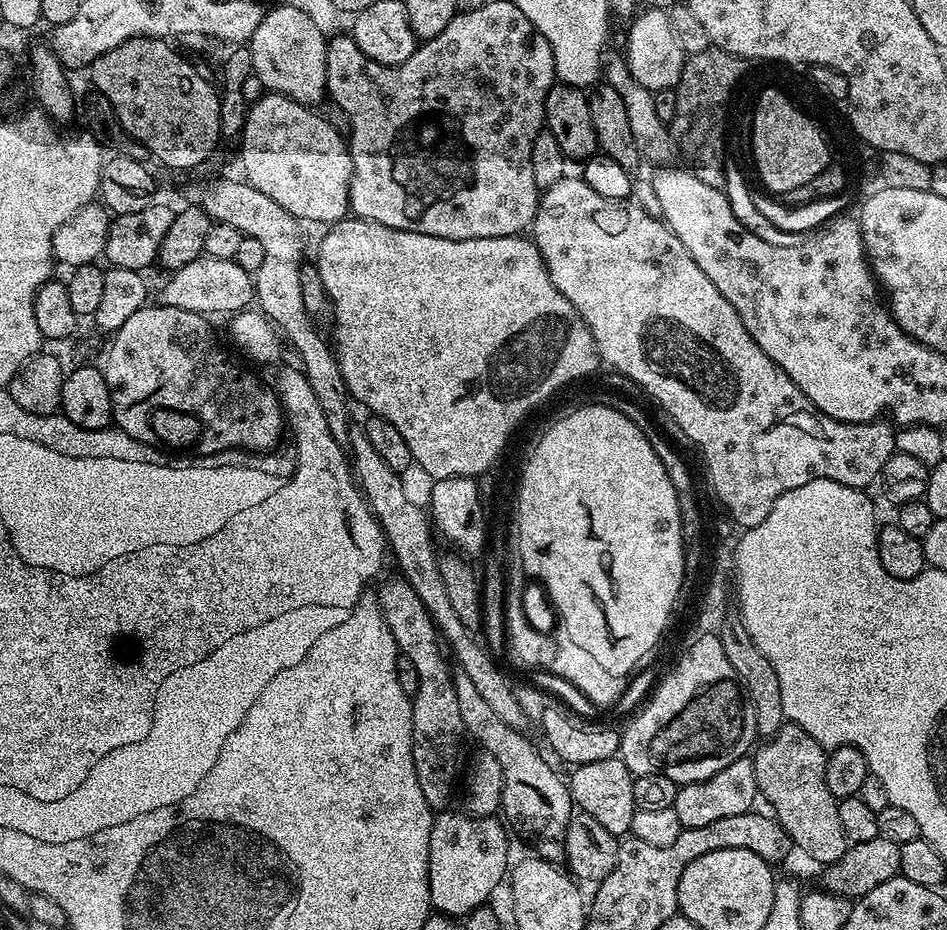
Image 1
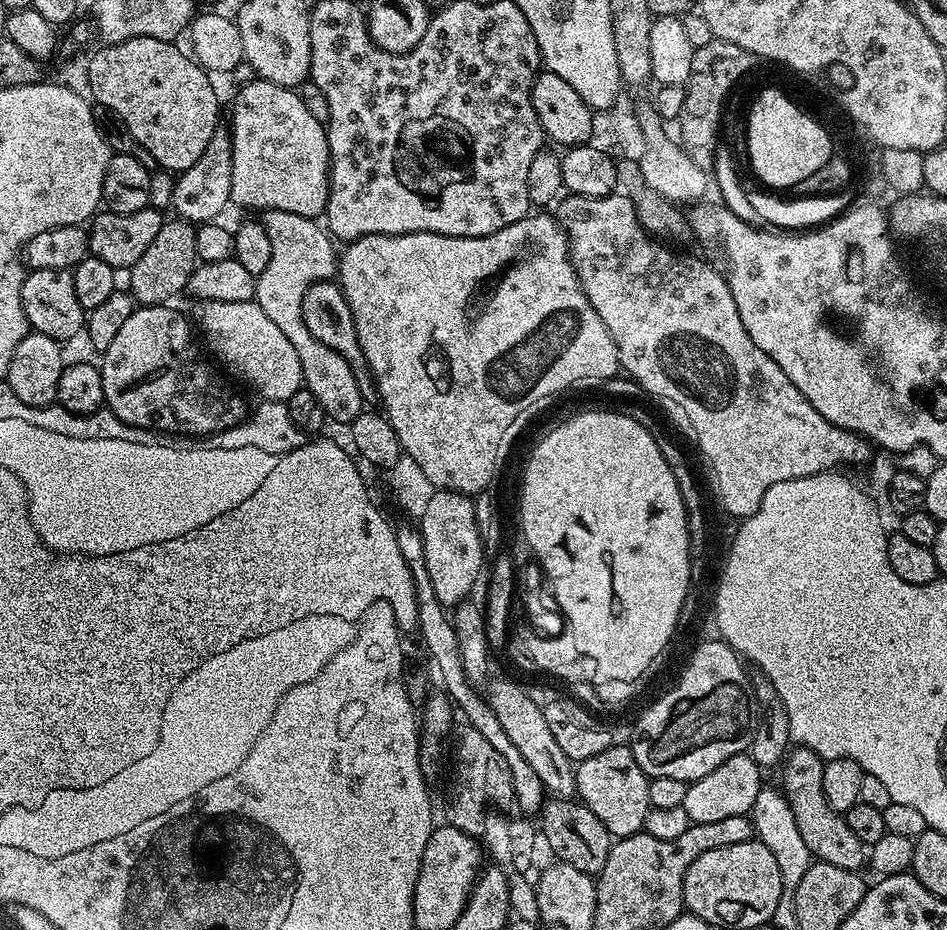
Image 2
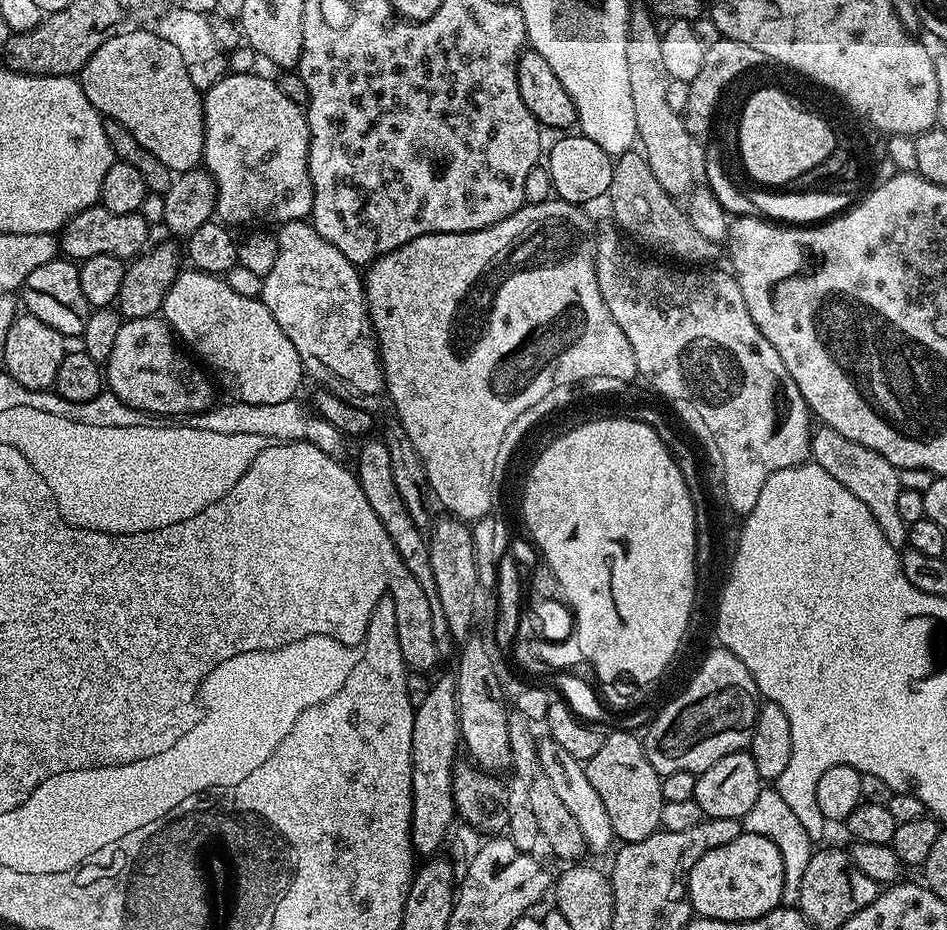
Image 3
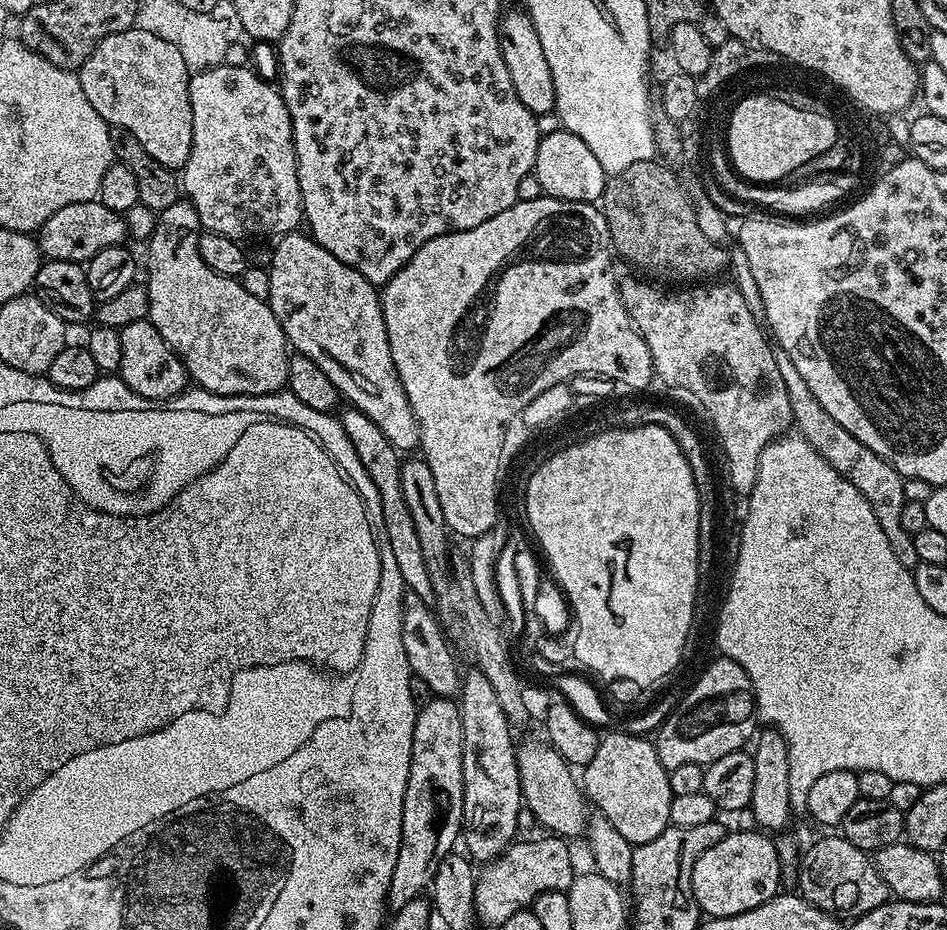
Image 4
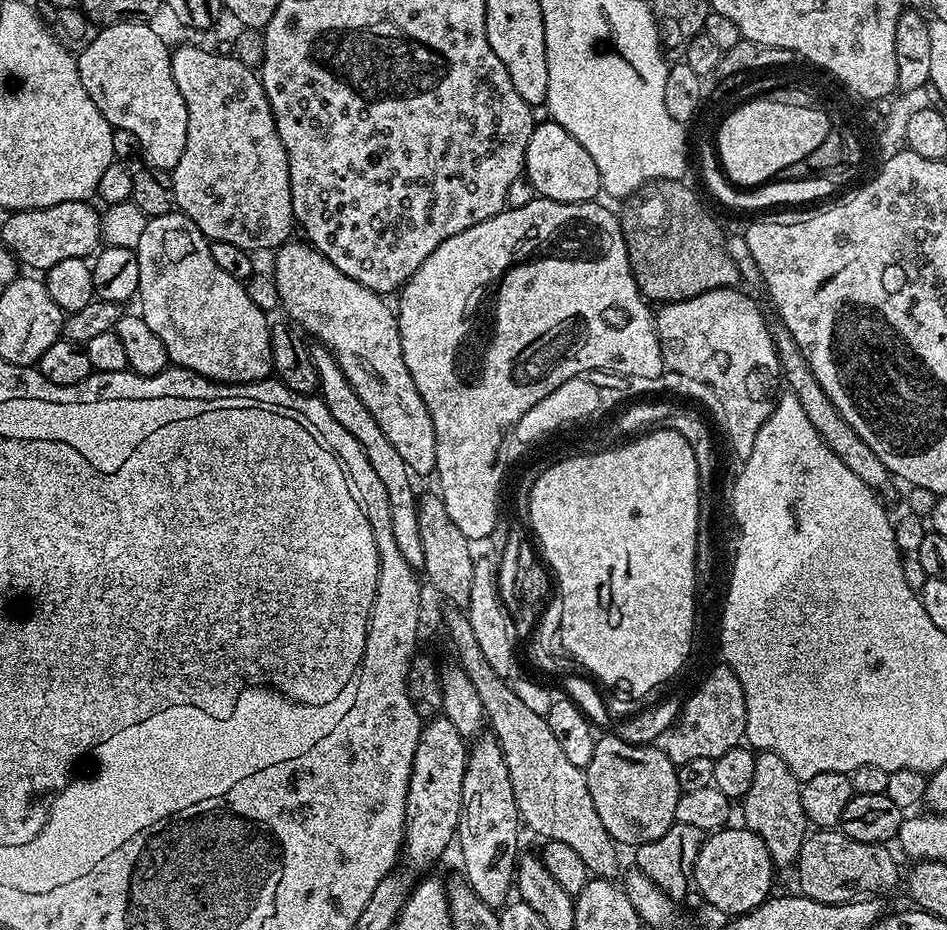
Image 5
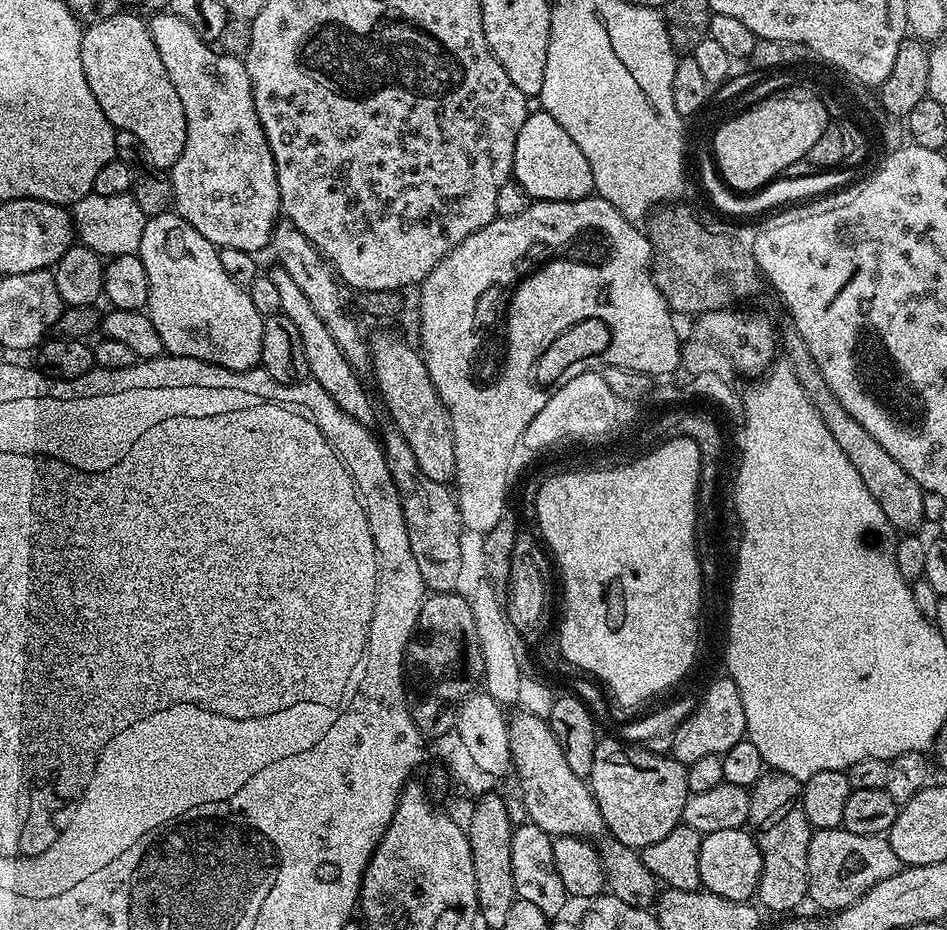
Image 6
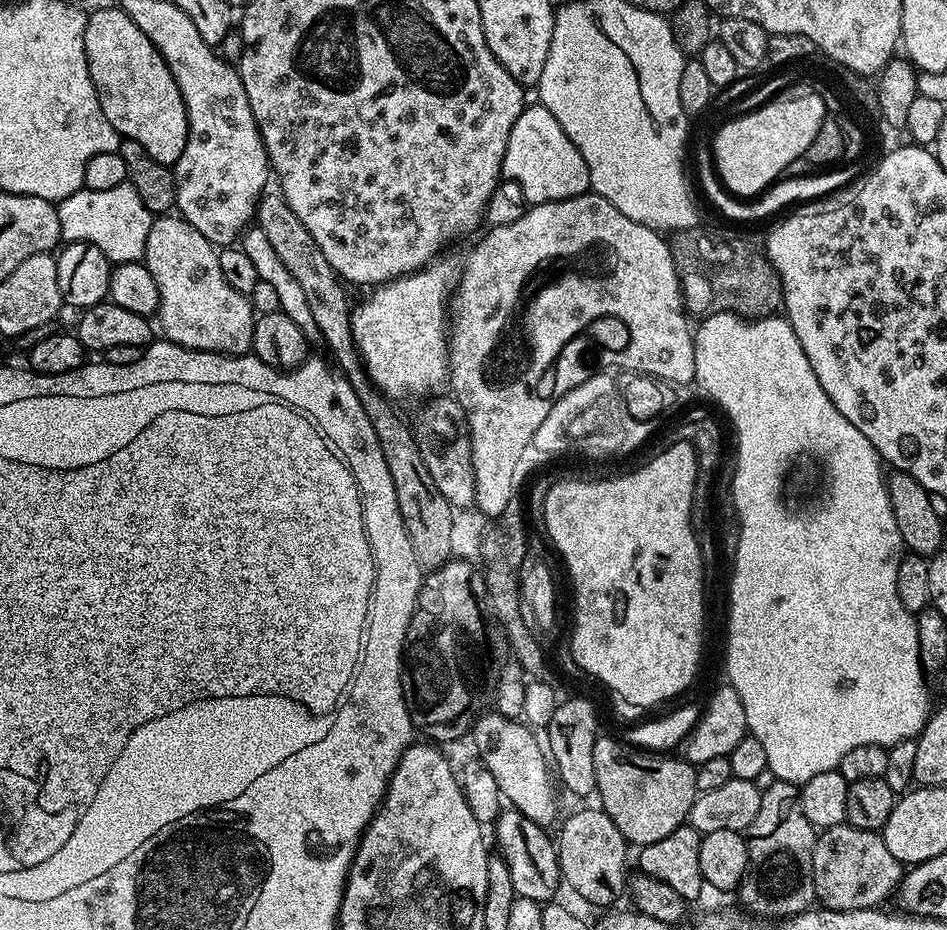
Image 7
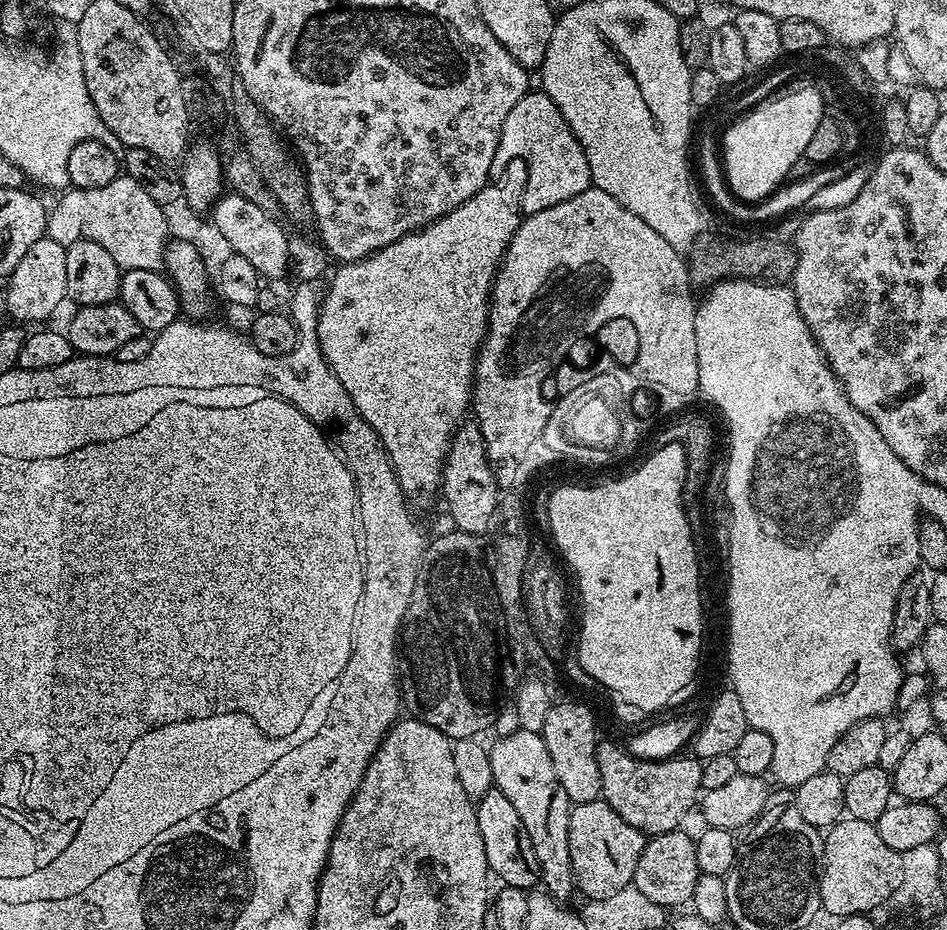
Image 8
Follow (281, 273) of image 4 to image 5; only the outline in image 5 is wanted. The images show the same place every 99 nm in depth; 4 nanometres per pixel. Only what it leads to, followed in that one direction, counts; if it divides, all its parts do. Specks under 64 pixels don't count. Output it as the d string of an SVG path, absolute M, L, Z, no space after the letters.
M307 242L281 244L275 249L274 256L274 277L280 304L283 310L285 308L288 311L287 319L335 356L338 366L342 366L342 374L346 374L346 382L350 382L350 386L354 386L354 394L358 394L358 398L366 402L366 410L374 414L374 422L382 426L382 434L386 434L386 438L394 442L398 455L402 457L402 462L406 462L409 472L417 477L431 477L436 470L434 422L430 418L430 410L426 410L426 402L422 402L422 394L418 394L418 386L414 386L414 378L410 378L410 370L406 370L396 313L390 304L388 308L387 302L384 301L387 299L381 293L362 286L362 282L354 282L354 278L342 274L342 270L338 270L334 262L330 262Z

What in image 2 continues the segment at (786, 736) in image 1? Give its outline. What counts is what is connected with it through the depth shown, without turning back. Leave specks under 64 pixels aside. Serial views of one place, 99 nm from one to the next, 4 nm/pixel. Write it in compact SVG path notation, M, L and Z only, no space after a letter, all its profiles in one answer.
M803 746L793 747L782 764L785 784L783 794L813 857L822 862L830 862L830 866L842 866L842 870L860 872L866 864L866 846L851 832L843 815L832 809L830 802L826 802L826 794L822 794L824 765L825 761L818 754L809 752Z

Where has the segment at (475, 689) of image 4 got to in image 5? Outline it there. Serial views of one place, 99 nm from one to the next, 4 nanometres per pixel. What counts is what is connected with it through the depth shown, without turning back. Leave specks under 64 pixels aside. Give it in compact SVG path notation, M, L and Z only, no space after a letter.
M484 734L471 741L462 778L462 802L464 811L458 829L460 856L464 859L462 876L474 894L496 910L509 903L508 891L511 893L514 888L516 847L520 844L522 821L514 798L514 786L510 786L510 770L506 770L502 746L495 735Z

